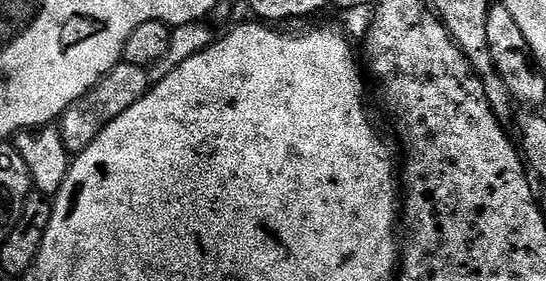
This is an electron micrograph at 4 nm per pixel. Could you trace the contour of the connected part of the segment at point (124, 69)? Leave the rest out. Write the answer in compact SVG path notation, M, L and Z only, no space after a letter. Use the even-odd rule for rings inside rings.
M124 62L114 64L106 76L102 76L95 86L91 86L91 90L84 92L79 99L71 102L71 106L67 106L65 112L61 113L59 135L62 146L71 154L83 151L116 116L123 114L123 110L127 110L149 91L151 87L149 74L146 69L134 64Z

